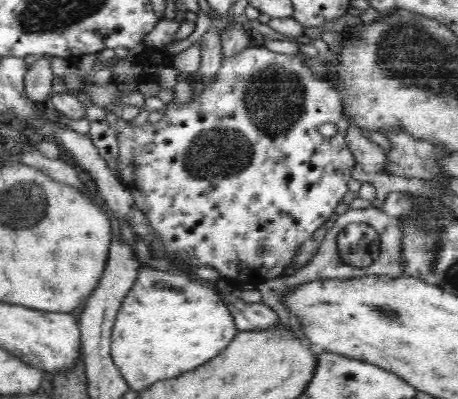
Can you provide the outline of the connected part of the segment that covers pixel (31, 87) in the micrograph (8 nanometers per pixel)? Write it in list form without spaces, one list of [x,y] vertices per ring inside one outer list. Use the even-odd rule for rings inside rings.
[[[40,58],[33,62],[24,78],[25,94],[34,102],[46,103],[53,93],[57,79],[53,75],[51,62],[48,58]]]

